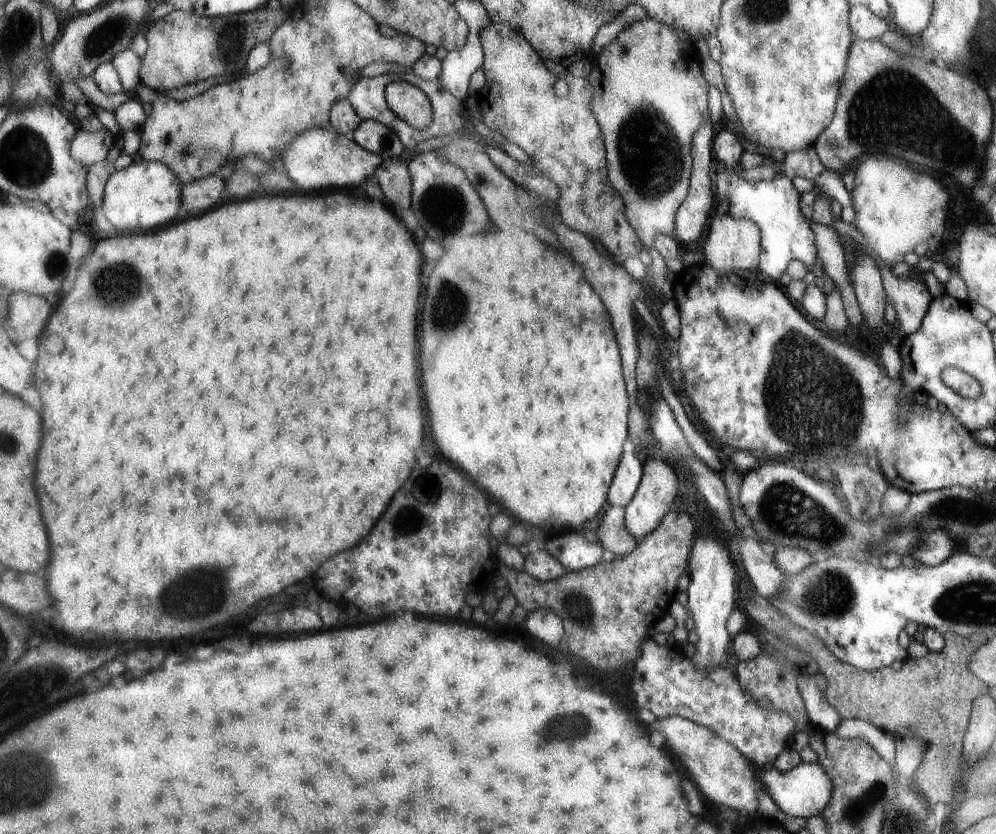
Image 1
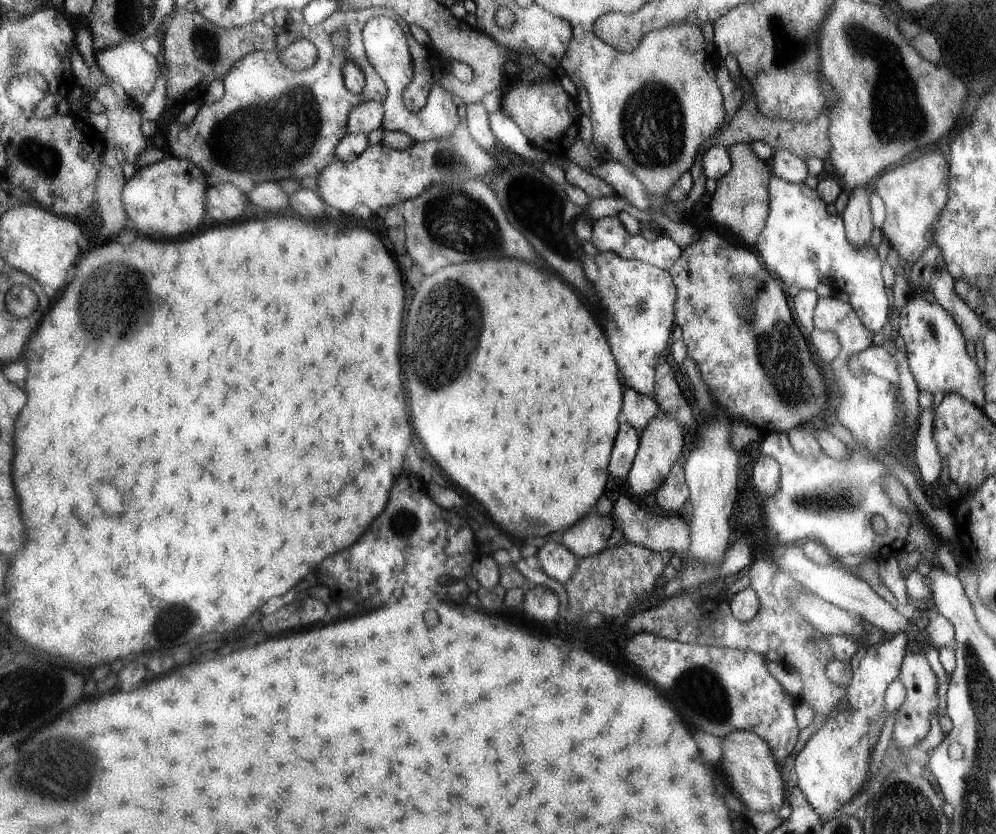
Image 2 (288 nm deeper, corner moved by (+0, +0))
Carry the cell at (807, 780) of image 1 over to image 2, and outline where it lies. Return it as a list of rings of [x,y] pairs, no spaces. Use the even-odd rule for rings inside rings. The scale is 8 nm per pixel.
[[[901,630],[899,634],[889,636],[881,644],[859,648],[849,662],[853,678],[845,696],[849,704],[847,710],[835,710],[795,756],[791,776],[795,778],[797,790],[803,794],[805,802],[817,816],[841,808],[845,802],[859,794],[859,786],[863,784],[863,780],[871,778],[867,770],[867,758],[871,746],[879,740],[883,728],[883,722],[879,720],[883,710],[883,694],[889,682],[899,678],[903,648],[907,644],[907,632]]]

